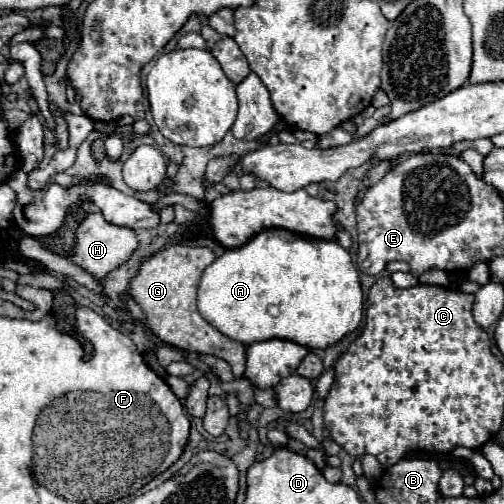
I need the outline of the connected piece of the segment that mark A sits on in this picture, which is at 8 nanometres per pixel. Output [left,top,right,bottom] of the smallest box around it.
[198,229,362,349]

